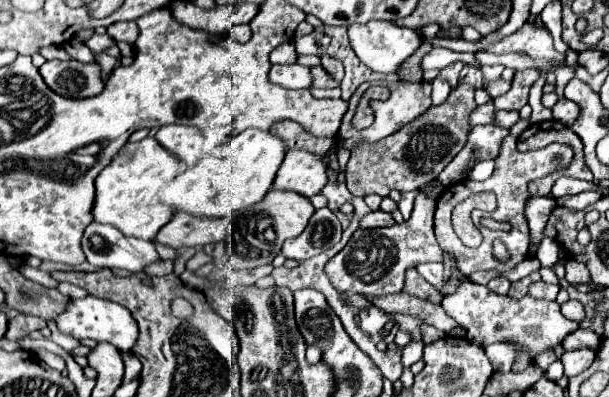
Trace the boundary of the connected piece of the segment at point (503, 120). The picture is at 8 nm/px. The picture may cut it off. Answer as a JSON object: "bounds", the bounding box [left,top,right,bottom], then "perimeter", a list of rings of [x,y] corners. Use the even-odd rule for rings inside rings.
{"bounds":[493,110,519,130],"perimeter":[[[495,110],[493,114],[493,124],[509,130],[513,124],[519,122],[519,112],[507,112],[507,110]]]}

